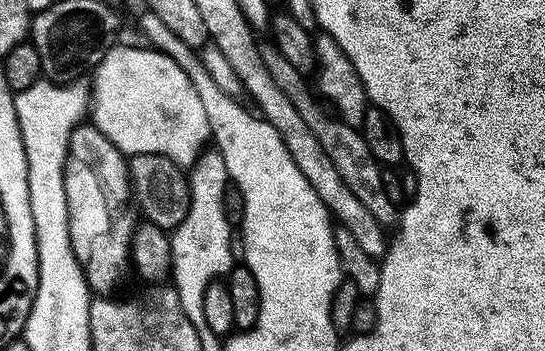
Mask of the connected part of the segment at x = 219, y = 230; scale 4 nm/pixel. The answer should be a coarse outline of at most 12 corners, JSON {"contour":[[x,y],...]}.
{"contour":[[208,149],[191,168],[192,205],[171,236],[172,275],[226,251],[231,180]]}

